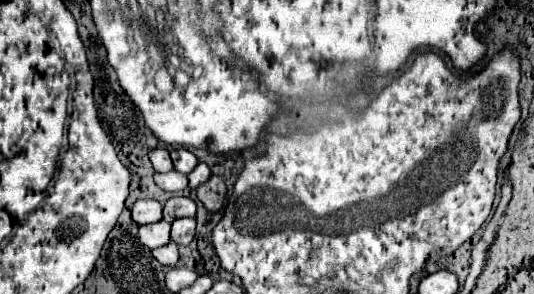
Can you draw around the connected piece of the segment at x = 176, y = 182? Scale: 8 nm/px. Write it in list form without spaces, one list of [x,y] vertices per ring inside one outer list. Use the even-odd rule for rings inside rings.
[[[170,170],[170,172],[166,172],[166,174],[156,172],[156,174],[154,174],[154,180],[156,180],[156,184],[158,184],[162,190],[168,190],[168,192],[180,192],[180,190],[184,190],[184,188],[188,186],[186,176],[180,174],[180,172],[176,172],[176,170]]]

